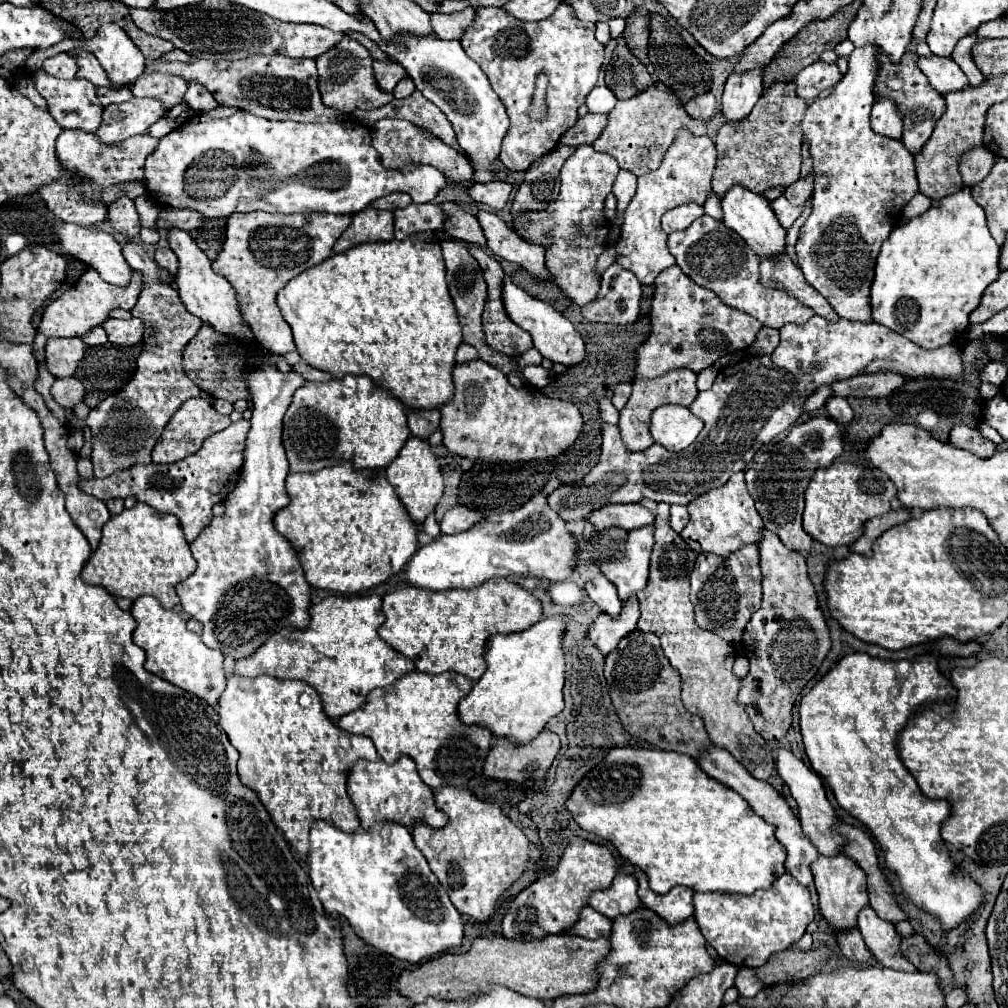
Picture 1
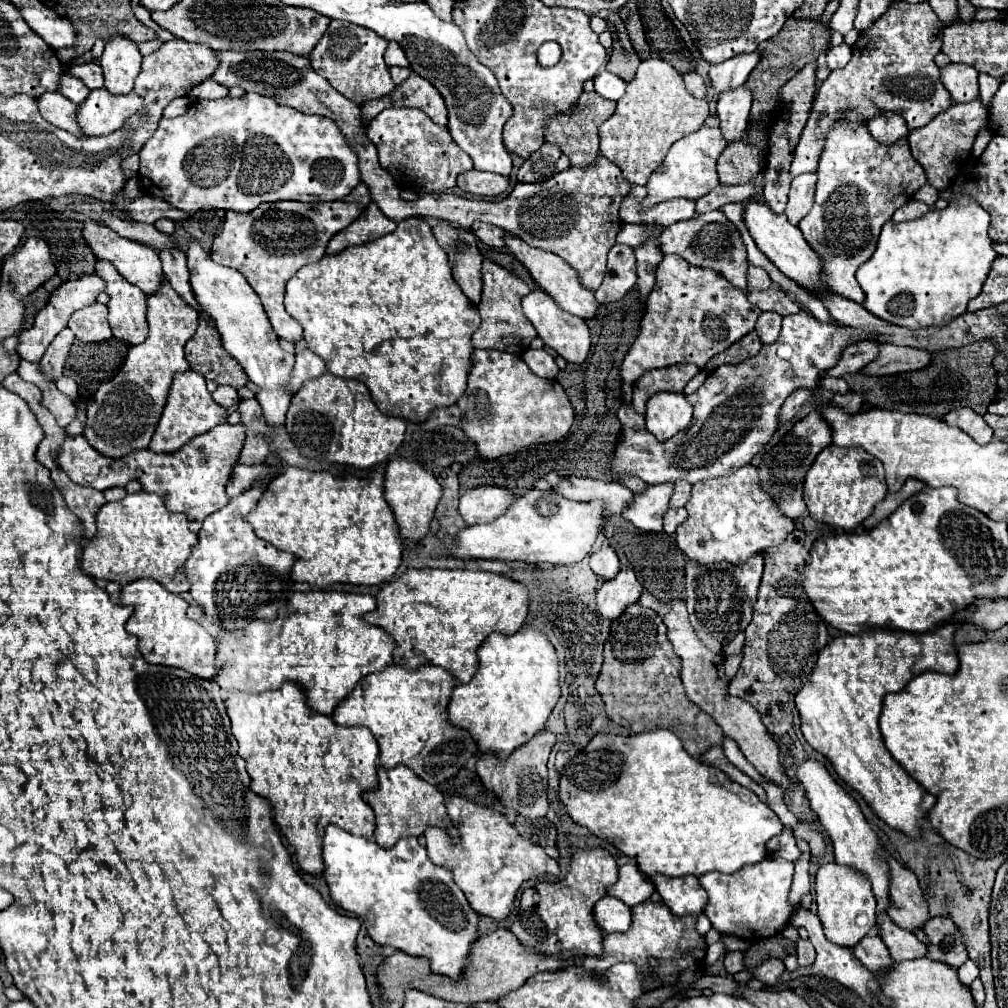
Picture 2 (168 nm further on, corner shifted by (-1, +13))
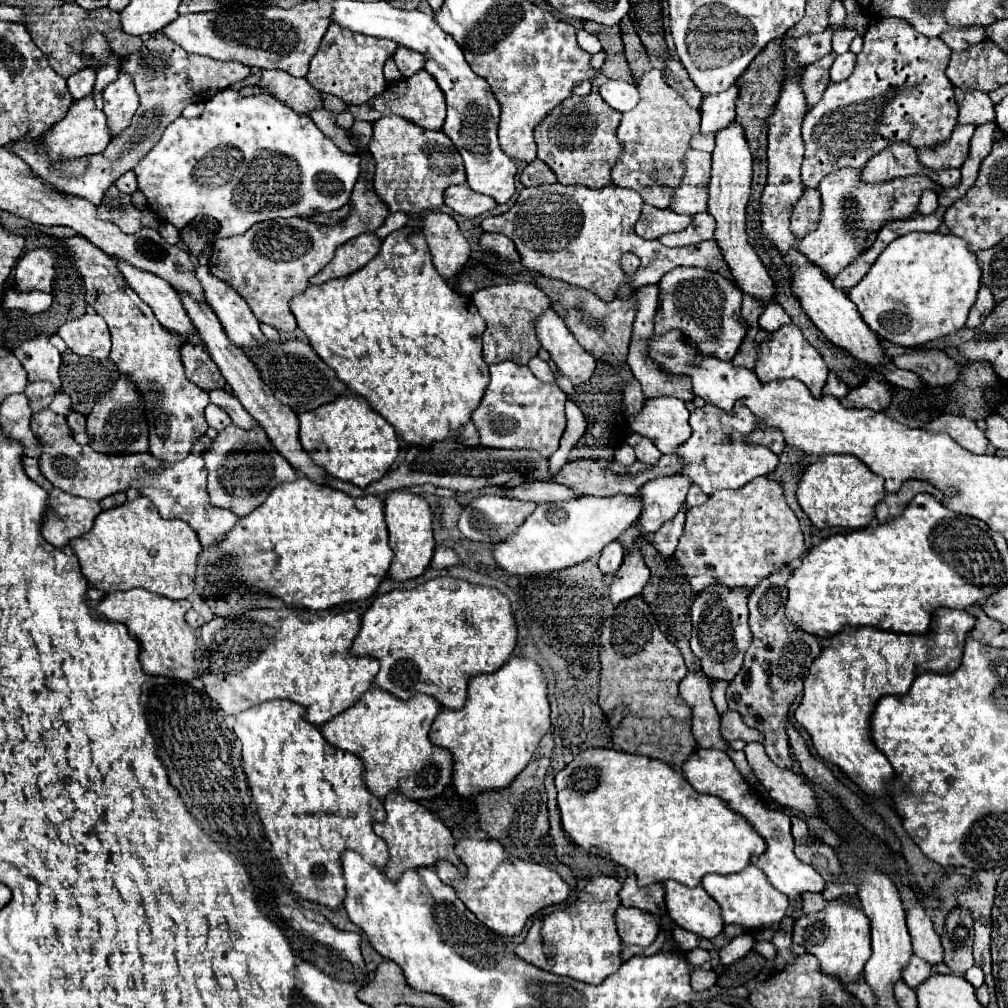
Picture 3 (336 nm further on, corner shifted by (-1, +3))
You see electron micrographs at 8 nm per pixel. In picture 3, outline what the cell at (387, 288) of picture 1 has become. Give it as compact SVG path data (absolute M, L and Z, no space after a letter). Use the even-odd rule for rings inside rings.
M404 225L402 229L390 233L382 243L380 253L370 263L366 263L362 269L358 269L346 277L340 277L340 279L330 279L322 285L308 285L304 293L294 295L290 299L290 311L296 317L298 327L304 331L310 345L318 353L318 357L336 373L336 377L342 383L346 383L346 387L352 393L364 397L368 401L368 405L376 413L380 413L396 429L396 433L410 445L430 445L434 441L454 439L458 435L458 429L470 421L474 407L480 403L480 399L484 395L484 389L488 383L488 365L482 359L482 333L484 333L486 325L484 325L484 319L478 315L476 307L472 313L470 313L470 309L472 309L472 299L468 295L458 293L452 287L448 287L448 283L438 275L438 271L432 263L424 233L418 225Z

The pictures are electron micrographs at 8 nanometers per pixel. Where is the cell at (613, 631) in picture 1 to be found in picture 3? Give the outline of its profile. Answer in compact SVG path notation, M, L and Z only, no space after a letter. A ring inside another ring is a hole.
M638 545L630 547L630 555L624 557L624 563L616 571L612 583L610 583L610 601L612 605L620 605L622 601L628 601L632 597L638 597L644 589L644 585L650 579L650 571L642 561L642 555L638 551Z

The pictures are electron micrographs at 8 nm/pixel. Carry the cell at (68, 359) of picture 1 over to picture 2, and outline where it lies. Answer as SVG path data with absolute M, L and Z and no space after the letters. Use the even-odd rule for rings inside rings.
M66 327L58 333L58 337L48 347L46 355L40 361L40 369L42 369L42 373L48 381L58 381L58 377L62 377L64 361L68 357L68 351L70 351L72 343L74 343L74 333Z

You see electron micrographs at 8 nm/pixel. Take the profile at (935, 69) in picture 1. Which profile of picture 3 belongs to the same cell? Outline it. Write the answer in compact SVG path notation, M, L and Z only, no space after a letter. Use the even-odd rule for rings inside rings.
M970 89L964 91L964 101L958 111L958 123L972 123L980 125L994 119L994 103L990 101L988 93Z

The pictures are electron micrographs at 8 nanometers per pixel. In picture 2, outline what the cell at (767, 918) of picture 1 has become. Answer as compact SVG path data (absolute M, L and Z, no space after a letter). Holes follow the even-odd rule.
M766 857L758 861L758 865L746 865L746 869L730 875L710 871L700 877L702 887L708 893L708 905L704 913L710 919L712 927L724 935L736 935L750 943L772 937L788 925L794 909L788 903L792 875L794 865L778 857Z

